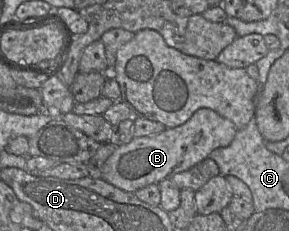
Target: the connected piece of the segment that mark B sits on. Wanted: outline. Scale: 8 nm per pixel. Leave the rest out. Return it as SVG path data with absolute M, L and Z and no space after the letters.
M200 108L182 125L166 128L158 134L134 137L129 143L118 146L104 163L101 179L123 191L134 193L200 163L213 150L228 146L237 131L229 119L209 108Z

